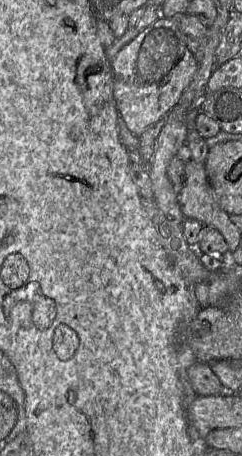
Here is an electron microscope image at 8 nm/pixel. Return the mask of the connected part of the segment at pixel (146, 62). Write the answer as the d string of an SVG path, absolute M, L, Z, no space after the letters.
M163 16L125 45L111 65L113 94L119 115L137 137L178 104L197 71L196 58L188 49L175 21Z

